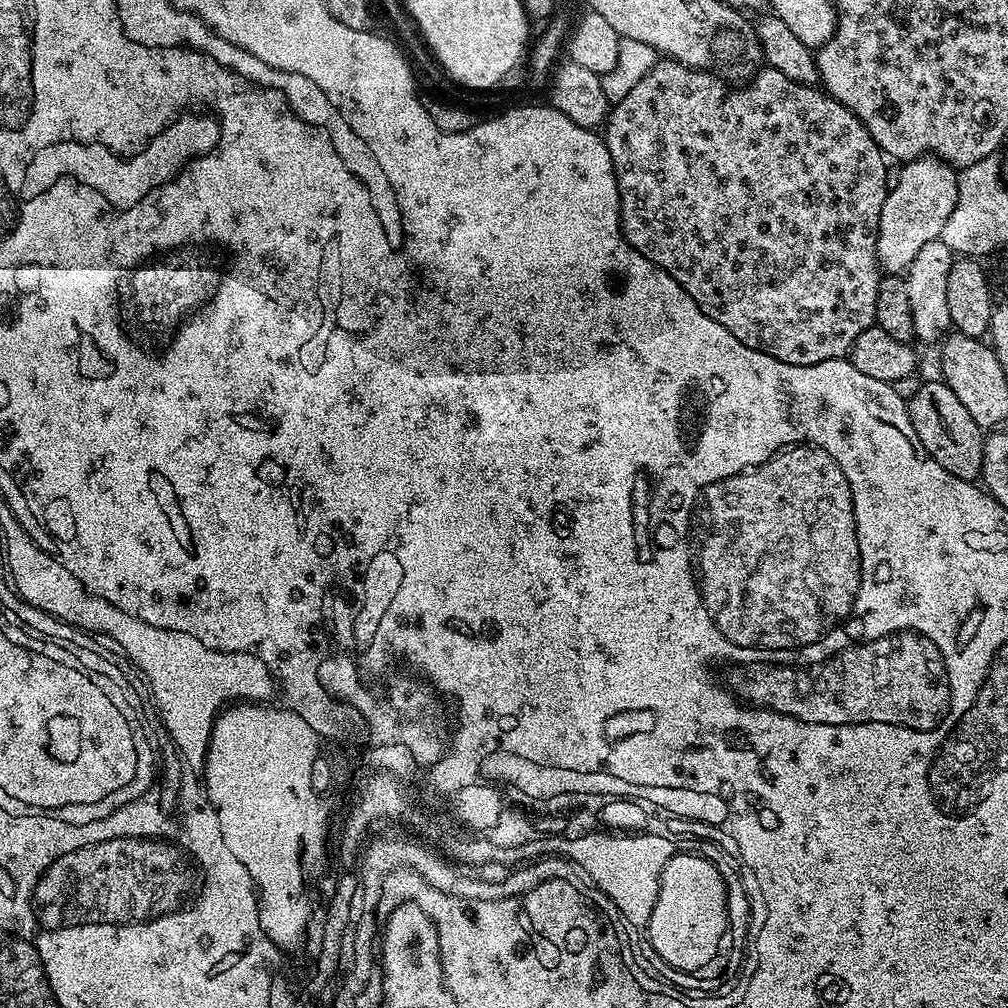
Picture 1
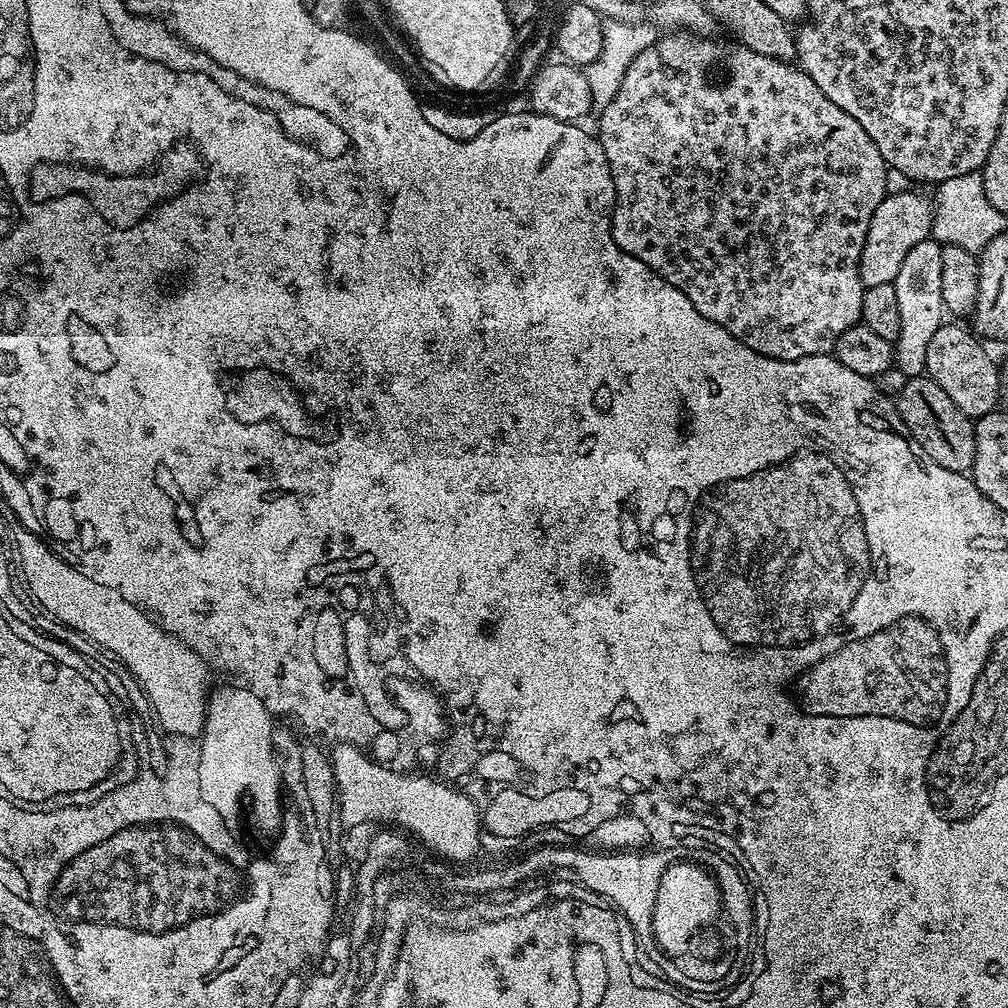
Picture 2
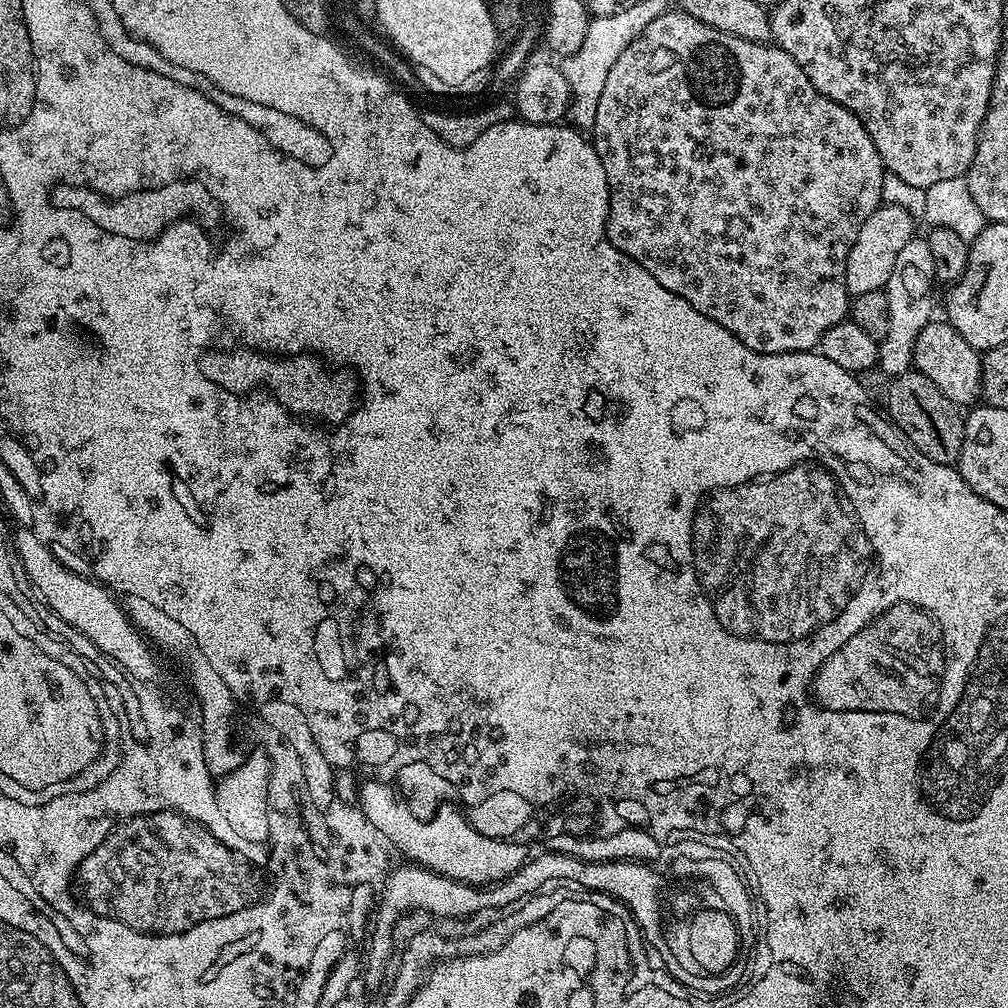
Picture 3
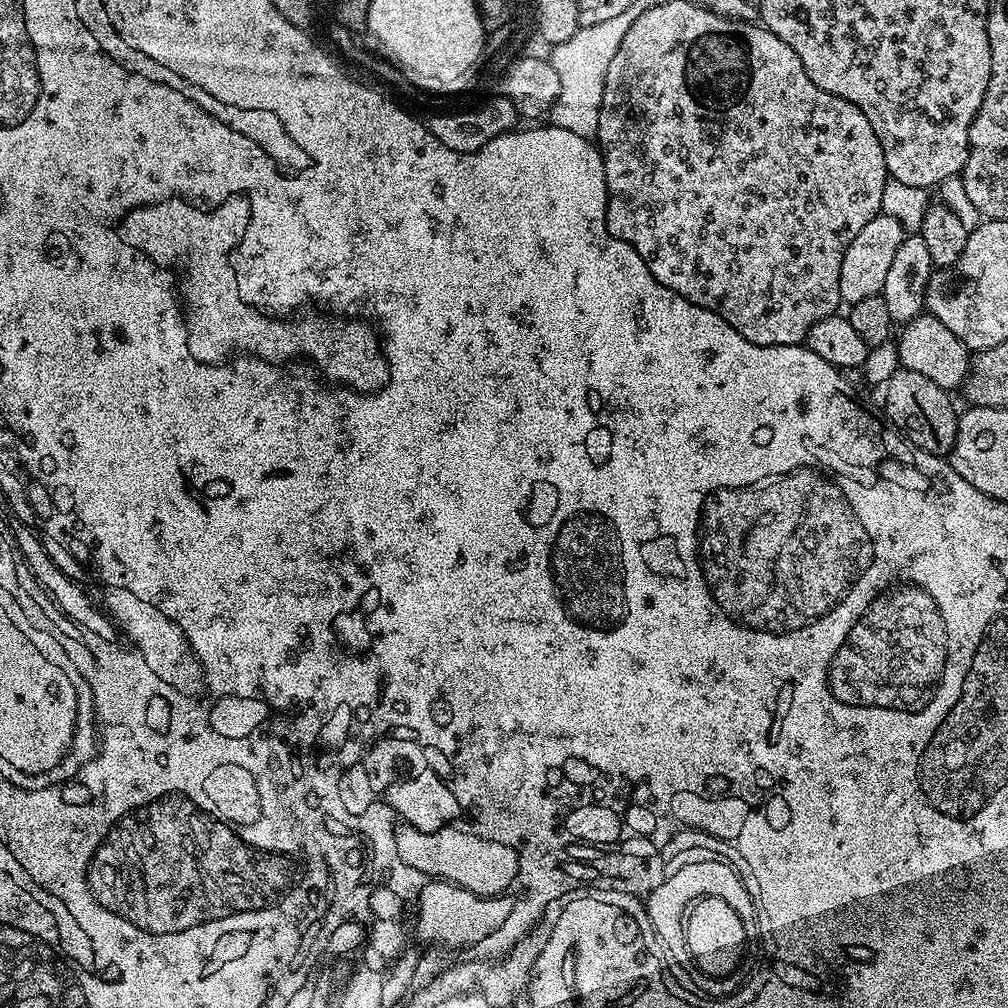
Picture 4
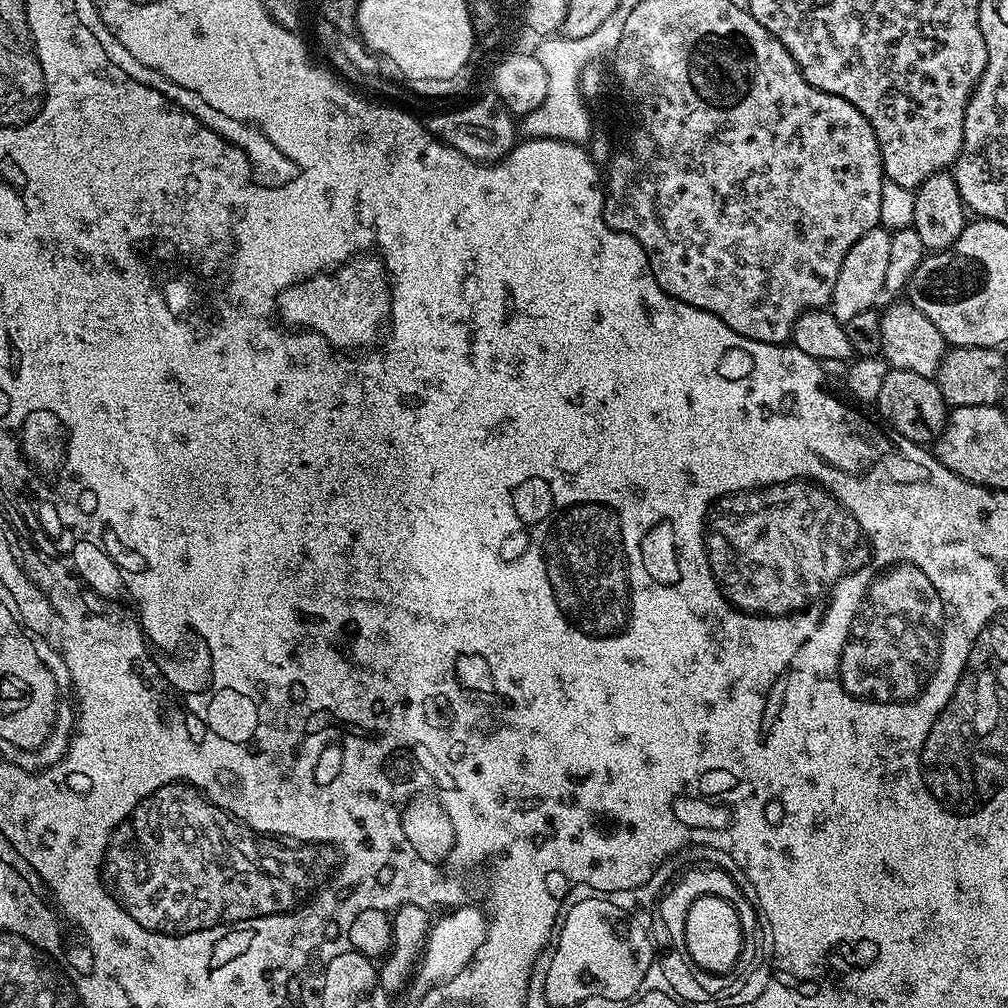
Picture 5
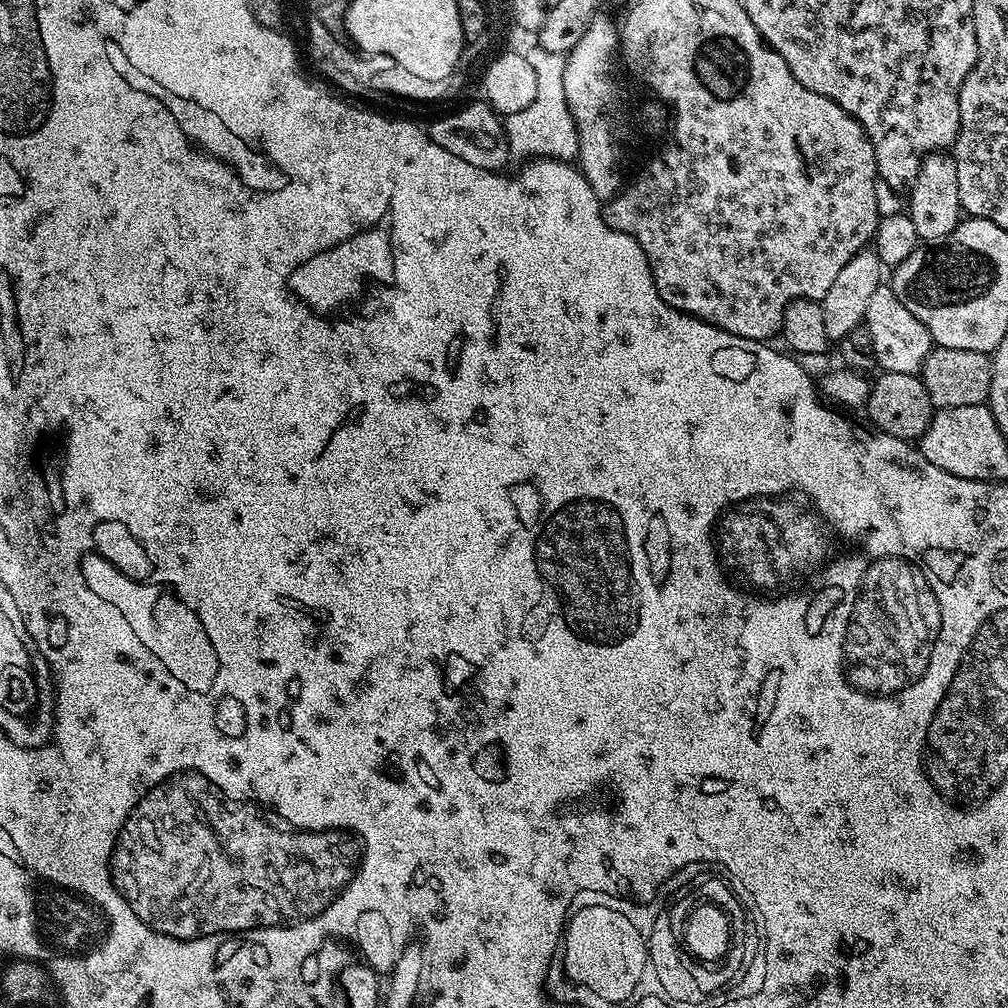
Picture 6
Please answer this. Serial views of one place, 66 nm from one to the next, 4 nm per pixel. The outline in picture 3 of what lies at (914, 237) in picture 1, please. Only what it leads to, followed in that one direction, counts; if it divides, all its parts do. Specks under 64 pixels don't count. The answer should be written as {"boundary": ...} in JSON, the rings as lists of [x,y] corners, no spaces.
{"boundary":[[[887,204],[876,208],[874,214],[866,218],[846,260],[846,286],[853,297],[887,289],[890,270],[894,270],[902,246],[914,239],[911,214],[896,204]]]}

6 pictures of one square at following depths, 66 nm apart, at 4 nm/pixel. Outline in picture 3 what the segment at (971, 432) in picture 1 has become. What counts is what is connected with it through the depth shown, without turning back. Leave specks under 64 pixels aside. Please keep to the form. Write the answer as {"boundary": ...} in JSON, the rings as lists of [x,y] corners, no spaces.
{"boundary":[[[909,370],[891,381],[888,388],[888,412],[886,416],[891,423],[906,434],[910,442],[926,458],[930,458],[936,464],[955,465],[960,459],[962,450],[962,438],[964,437],[964,416],[961,409],[930,378],[926,378],[921,372]]]}

